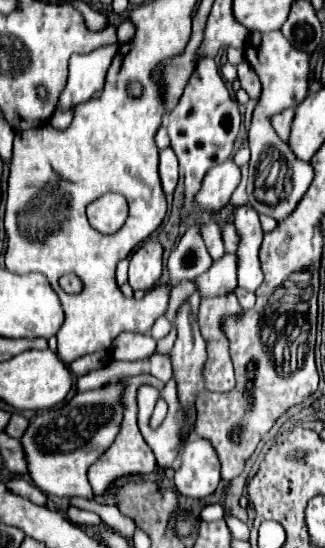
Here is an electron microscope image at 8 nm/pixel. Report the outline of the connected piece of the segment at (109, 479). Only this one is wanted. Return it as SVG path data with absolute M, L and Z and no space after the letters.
M132 376L132 378L126 378L126 392L122 396L124 400L124 424L122 424L122 430L120 434L116 436L114 444L100 456L100 460L96 460L96 464L92 464L92 468L88 470L88 478L90 478L90 484L92 484L92 490L94 494L104 494L108 492L108 488L112 488L114 480L122 478L122 476L128 476L128 474L148 474L148 472L156 472L158 470L158 464L156 464L156 458L154 458L154 452L150 450L150 446L144 442L140 430L138 430L138 424L136 424L136 416L138 416L138 404L136 404L136 396L138 396L138 388L142 384L156 384L156 388L162 388L164 382L156 380L154 376Z

